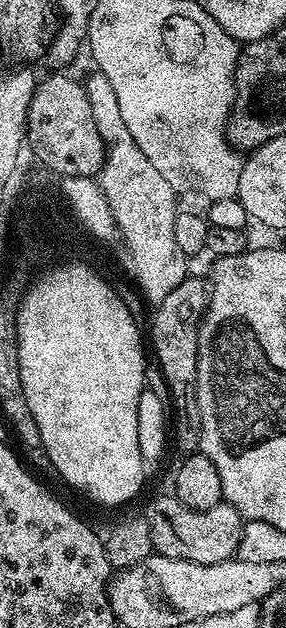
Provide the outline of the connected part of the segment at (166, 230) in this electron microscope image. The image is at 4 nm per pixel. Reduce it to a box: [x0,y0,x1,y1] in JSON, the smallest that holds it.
[84,72,188,303]

